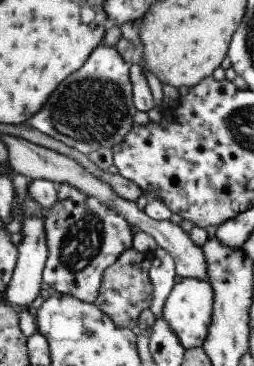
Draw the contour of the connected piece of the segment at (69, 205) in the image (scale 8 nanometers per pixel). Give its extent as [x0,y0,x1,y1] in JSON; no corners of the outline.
[44,182,133,303]

